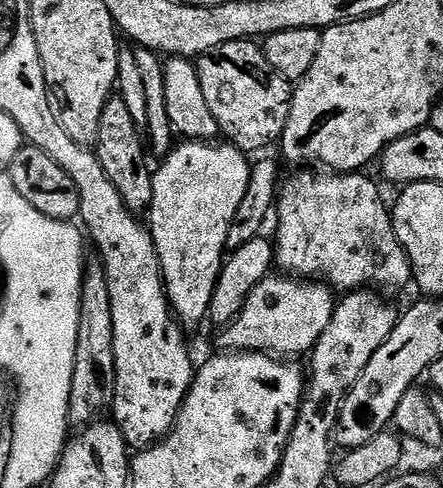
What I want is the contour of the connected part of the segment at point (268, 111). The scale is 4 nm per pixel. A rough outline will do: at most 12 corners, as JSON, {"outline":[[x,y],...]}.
{"outline":[[249,39],[197,60],[239,151],[281,140],[292,84]]}

